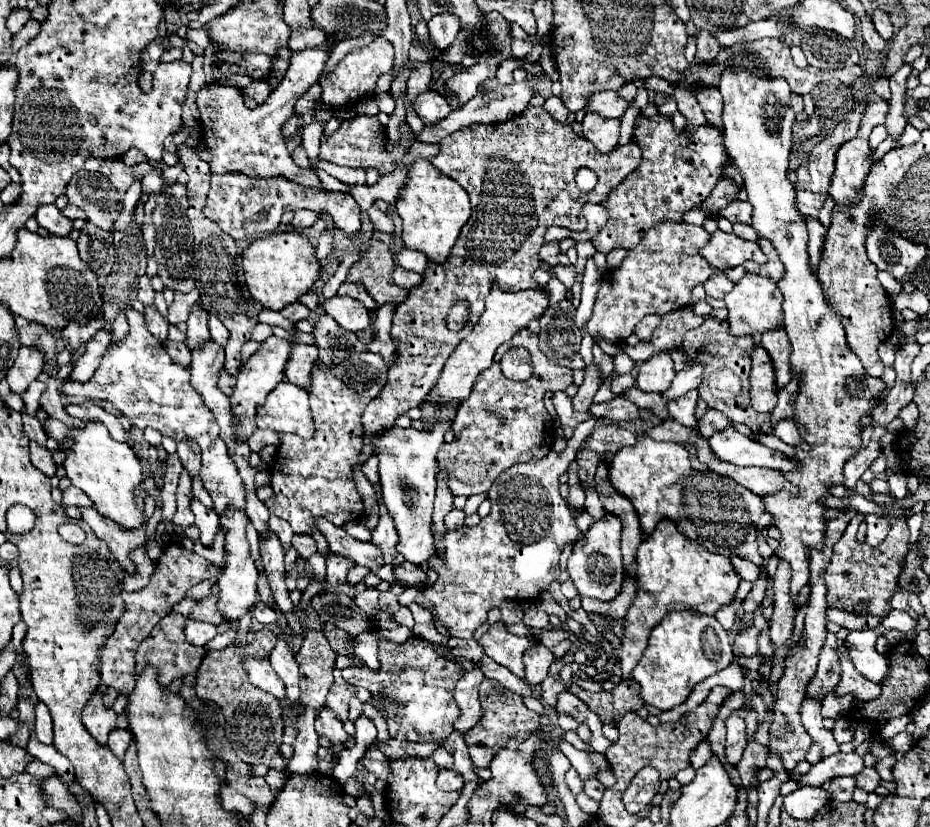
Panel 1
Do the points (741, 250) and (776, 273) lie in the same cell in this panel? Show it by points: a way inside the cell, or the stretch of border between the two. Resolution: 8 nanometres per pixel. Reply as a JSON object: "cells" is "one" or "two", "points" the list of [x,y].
{"cells":"two","points":[[742,265],[745,261],[748,260],[754,261],[758,264],[763,264],[768,261],[767,256],[763,253],[763,250],[760,248],[758,242]]}

